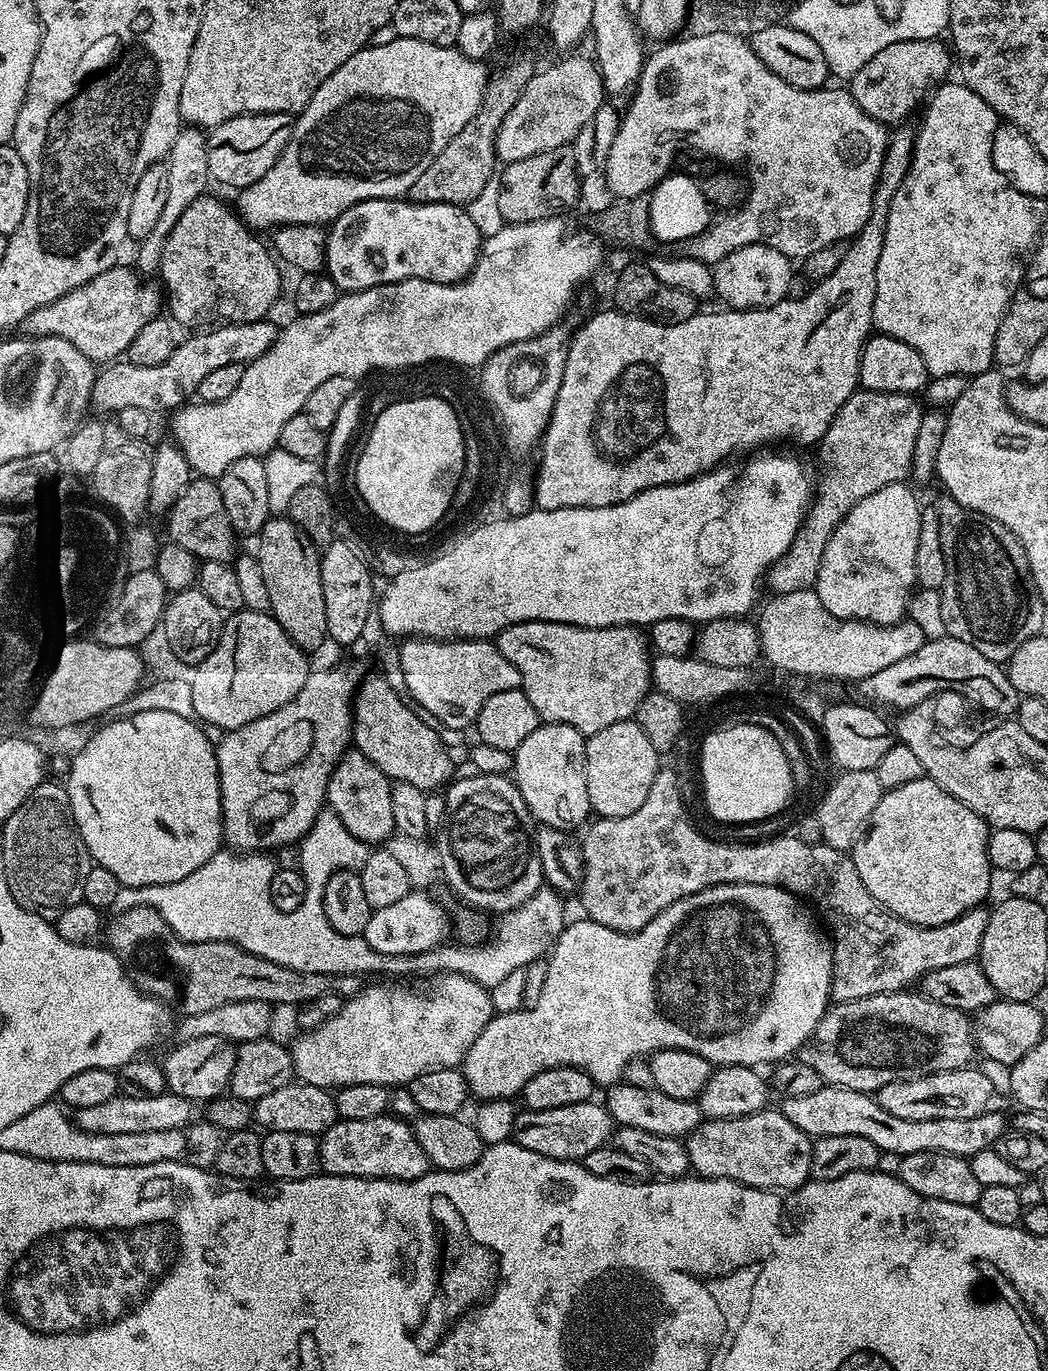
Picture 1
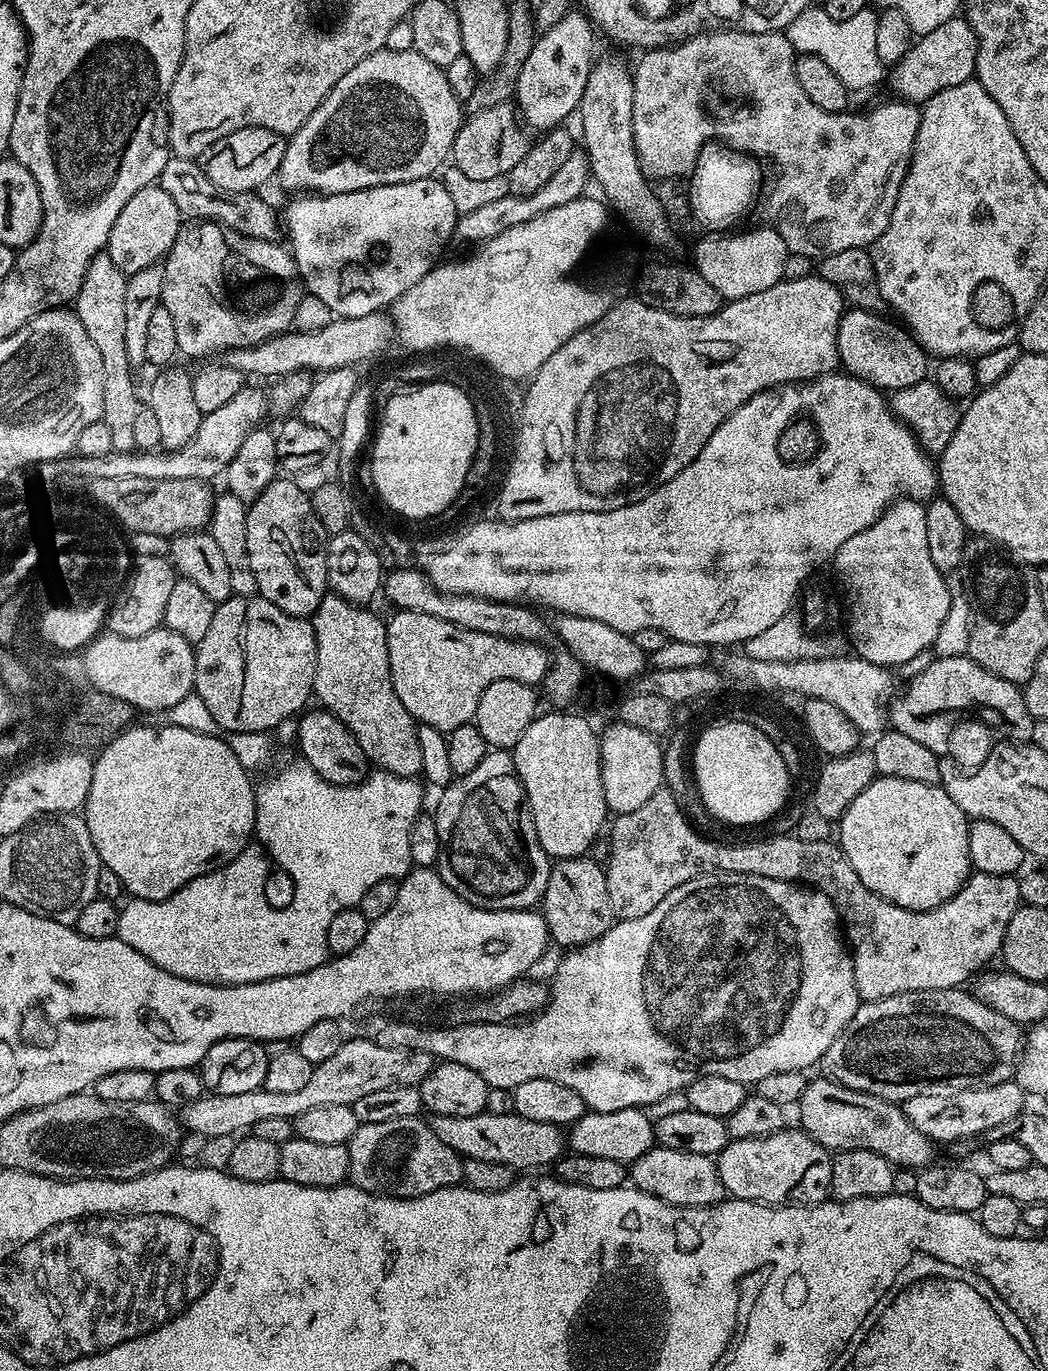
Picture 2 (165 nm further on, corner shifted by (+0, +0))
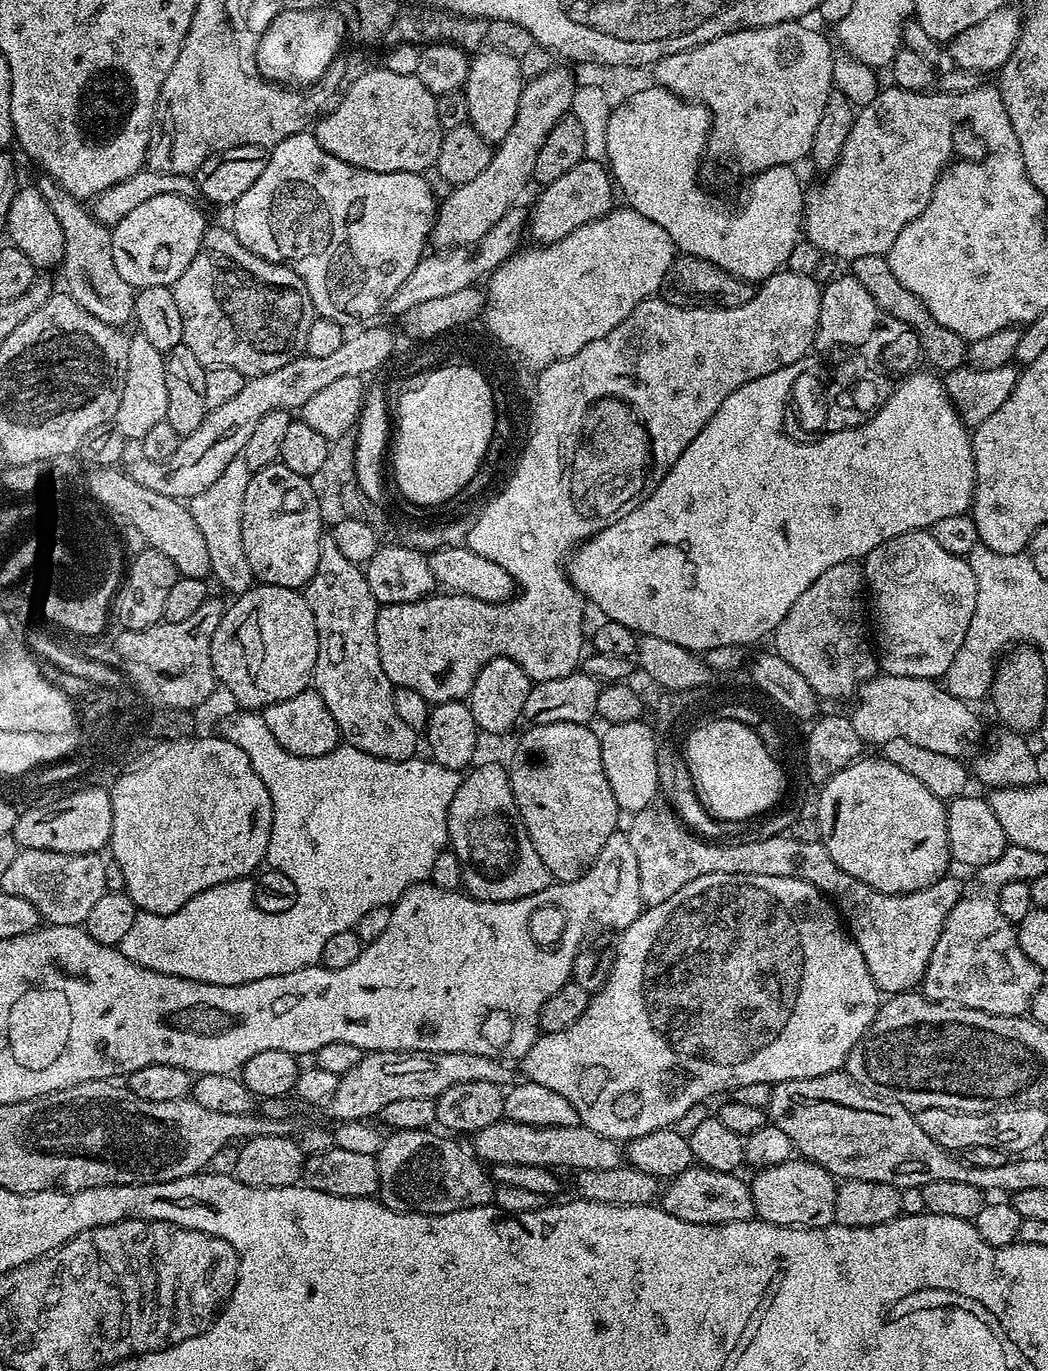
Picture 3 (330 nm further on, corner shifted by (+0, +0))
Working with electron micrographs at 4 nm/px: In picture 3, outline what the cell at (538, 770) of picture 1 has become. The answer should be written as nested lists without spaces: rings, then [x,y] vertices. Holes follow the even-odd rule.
[[[550,722],[550,726],[531,726],[527,731],[510,763],[514,802],[542,866],[553,881],[569,884],[594,866],[602,846],[617,835],[616,823],[622,813],[606,782],[606,770],[602,770],[597,729],[588,724]]]

